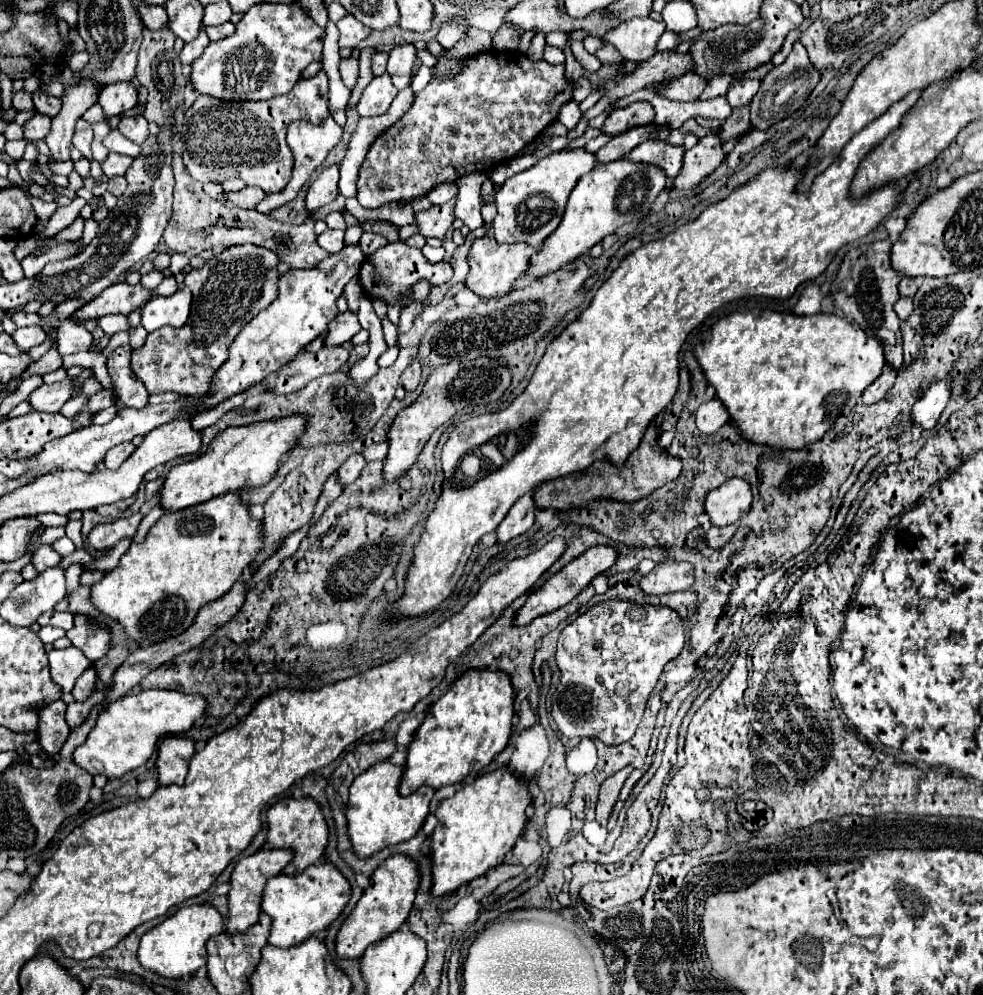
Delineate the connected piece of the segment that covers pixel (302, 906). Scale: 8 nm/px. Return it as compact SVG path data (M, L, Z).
M318 861L304 869L300 875L274 875L266 881L262 891L262 913L270 915L272 929L268 943L274 947L294 947L302 943L306 937L316 935L318 931L324 931L330 927L330 923L342 913L350 899L350 883L342 877L342 873L326 863Z

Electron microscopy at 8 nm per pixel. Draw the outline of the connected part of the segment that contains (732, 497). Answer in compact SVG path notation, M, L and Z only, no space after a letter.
M728 479L718 489L712 489L704 499L706 515L712 525L726 527L730 523L740 521L752 503L750 485L744 479Z

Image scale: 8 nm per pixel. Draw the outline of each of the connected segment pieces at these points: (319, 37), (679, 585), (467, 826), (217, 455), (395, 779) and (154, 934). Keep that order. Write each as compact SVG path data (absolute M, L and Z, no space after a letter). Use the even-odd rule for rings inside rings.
M256 3L236 23L236 31L220 41L210 41L204 53L192 61L190 85L200 95L210 95L220 101L260 101L288 93L300 79L300 71L312 61L322 61L322 41L326 37L324 27L316 25L314 19L296 3L272 5Z
M658 563L648 575L640 579L640 589L646 595L668 595L690 589L694 583L694 567L690 563Z
M506 767L480 775L474 783L464 785L452 797L442 799L436 809L438 825L430 835L432 857L432 897L454 893L458 887L478 879L488 869L504 863L504 857L512 851L516 839L522 835L528 821L528 807L532 795L528 779L516 777Z
M284 417L274 421L260 421L246 427L224 429L208 447L208 451L192 461L184 461L168 471L164 483L158 491L160 505L164 511L180 511L190 505L202 503L216 495L230 491L240 491L244 487L260 487L268 483L278 467L282 465L282 455L288 453L296 439L304 433L304 417Z
M382 761L382 763L372 765L360 777L356 777L350 785L350 797L348 797L348 809L346 809L348 837L352 843L352 851L360 859L366 859L390 845L412 839L420 831L428 815L428 805L434 797L434 789L420 787L408 797L402 797L398 793L402 771L404 767L392 765L390 761Z
M212 905L184 907L178 913L174 913L172 917L168 917L164 923L150 929L140 939L138 961L144 969L160 977L166 977L166 979L180 979L180 977L192 975L200 967L206 965L206 959L208 959L206 941L214 935L220 935L222 931L224 931L224 921Z

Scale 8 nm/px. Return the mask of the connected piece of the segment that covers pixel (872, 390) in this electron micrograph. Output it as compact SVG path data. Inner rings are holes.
M886 363L884 373L872 385L868 385L868 389L862 393L862 403L866 405L878 403L888 393L888 389L894 385L894 379L896 379L896 371Z

